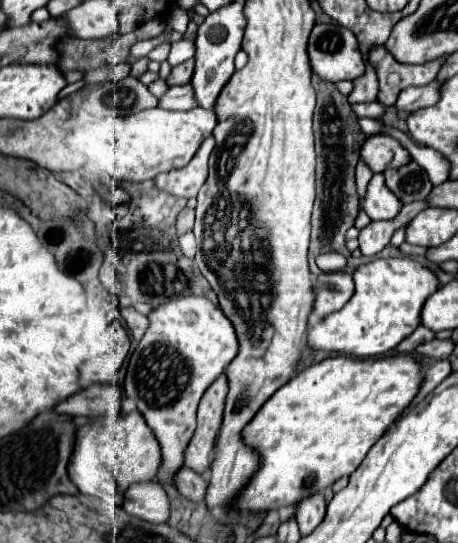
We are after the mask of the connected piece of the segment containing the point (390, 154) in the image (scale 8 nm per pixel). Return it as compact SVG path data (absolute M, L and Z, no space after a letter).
M370 136L366 144L362 146L360 158L370 166L372 172L384 172L388 168L404 166L404 162L410 162L410 154L406 148L400 146L400 142L392 136Z

